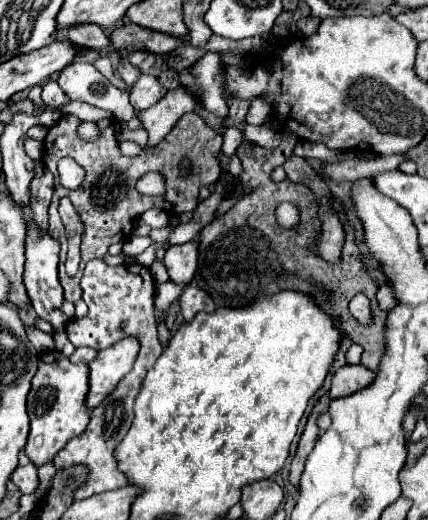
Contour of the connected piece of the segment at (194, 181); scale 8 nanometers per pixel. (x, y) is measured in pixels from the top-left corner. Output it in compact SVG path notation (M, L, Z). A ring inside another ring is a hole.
M193 112L185 114L185 116L177 122L177 126L169 132L169 136L167 136L157 148L153 148L153 150L145 150L145 148L143 148L143 152L141 152L139 156L133 156L133 158L121 154L119 142L117 142L117 136L115 136L115 126L117 126L117 124L115 124L113 118L103 118L103 120L97 122L97 126L99 126L99 138L93 140L93 142L87 142L87 140L79 138L79 134L77 134L79 124L81 124L81 120L79 120L77 116L73 116L73 114L63 114L63 116L57 120L57 124L51 126L51 130L49 130L47 138L45 138L45 156L43 156L45 166L55 174L54 194L49 206L48 233L54 238L61 233L57 239L59 244L68 245L64 233L64 226L57 212L59 201L63 196L71 198L71 202L73 202L73 206L75 206L75 212L79 214L79 218L81 218L81 222L83 222L83 226L85 226L85 230L83 230L83 240L81 240L81 266L79 266L79 272L77 272L73 278L69 278L69 276L65 274L64 255L59 255L59 282L61 282L61 286L63 286L63 290L65 290L65 300L69 300L69 302L81 300L79 280L81 280L81 270L85 268L85 264L87 264L89 260L93 260L93 258L103 258L112 244L125 242L127 238L131 238L131 234L124 236L122 230L133 230L135 220L137 220L145 210L149 210L149 208L153 208L153 206L157 206L157 208L161 208L161 210L165 210L165 212L169 212L171 208L173 208L173 210L177 208L177 214L181 214L181 212L193 212L193 210L197 208L197 204L199 204L199 188L217 182L217 178L221 176L221 166L219 166L217 154L221 152L221 144L223 144L221 134L215 132L213 128L209 128L209 126L201 120L201 116L197 116L197 114L193 114ZM63 156L75 158L77 164L81 164L81 166L85 168L85 172L87 172L85 182L83 182L77 190L68 190L60 185L60 182L57 180L57 162L59 162ZM183 158L187 158L187 160L191 162L191 166L193 166L193 170L189 170L187 176L183 176L181 170L179 170ZM147 172L159 172L161 176L165 176L165 180L167 180L167 194L165 194L165 196L147 196L147 194L137 192L135 184L137 184L137 180L139 180L143 174L147 174Z

